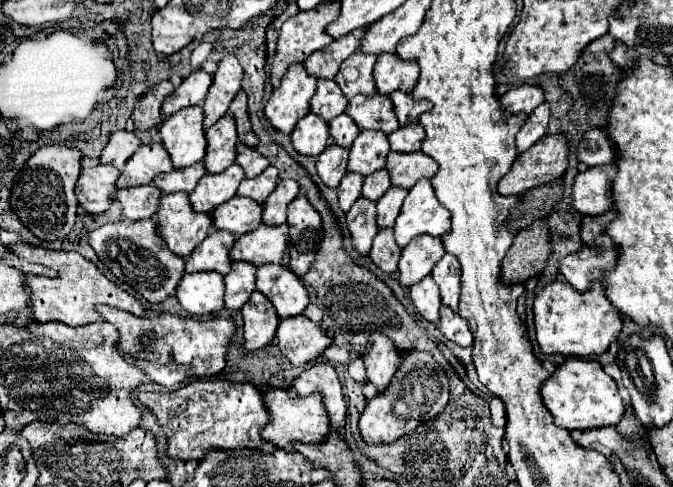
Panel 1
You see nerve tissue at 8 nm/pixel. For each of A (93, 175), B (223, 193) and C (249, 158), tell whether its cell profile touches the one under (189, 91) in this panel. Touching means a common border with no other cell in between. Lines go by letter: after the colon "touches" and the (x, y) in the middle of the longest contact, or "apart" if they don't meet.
A: apart
B: apart
C: apart

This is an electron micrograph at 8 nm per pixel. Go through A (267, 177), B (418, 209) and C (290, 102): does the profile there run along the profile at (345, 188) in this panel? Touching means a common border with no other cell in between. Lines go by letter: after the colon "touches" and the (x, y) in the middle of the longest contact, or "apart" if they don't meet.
A: apart
B: apart
C: apart

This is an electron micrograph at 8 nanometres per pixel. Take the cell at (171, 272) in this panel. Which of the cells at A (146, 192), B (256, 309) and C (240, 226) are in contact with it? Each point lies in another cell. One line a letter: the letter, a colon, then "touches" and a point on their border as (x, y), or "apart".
A: touches (137, 220)
B: apart
C: apart

